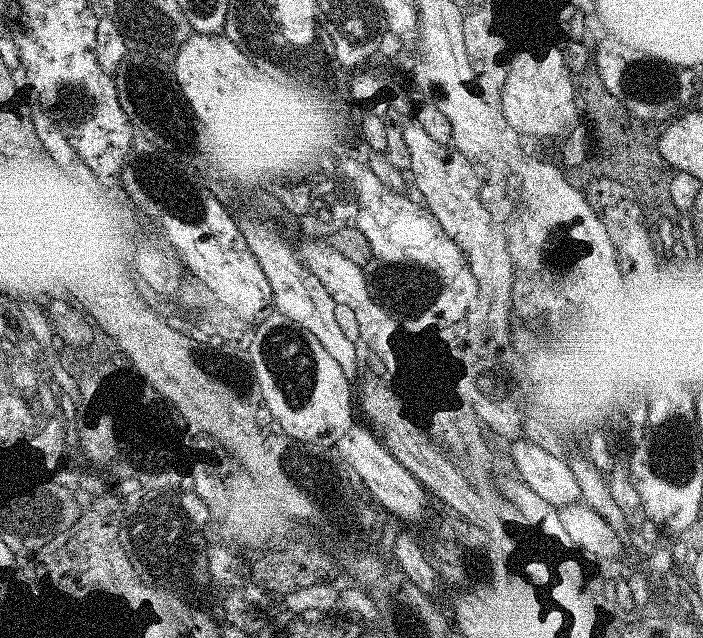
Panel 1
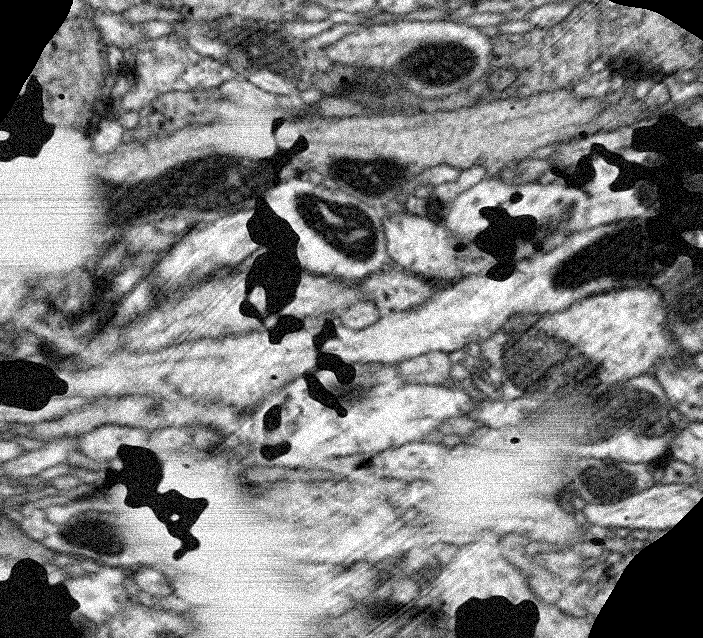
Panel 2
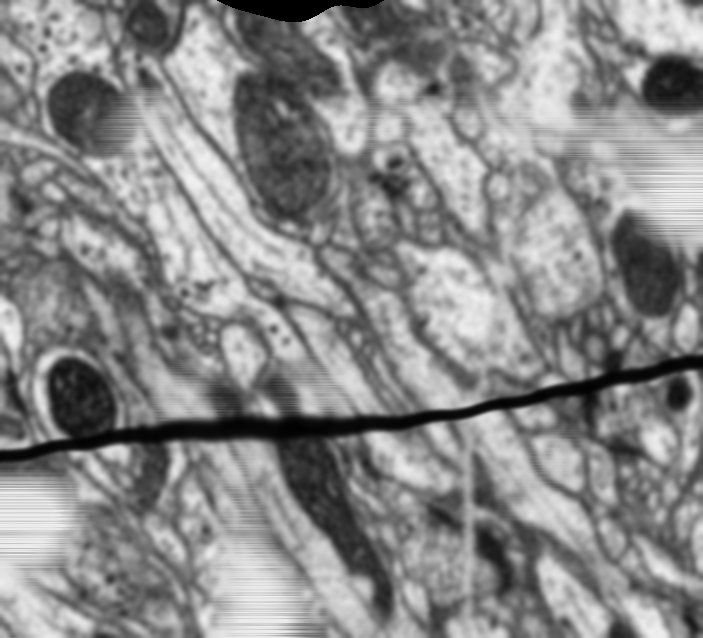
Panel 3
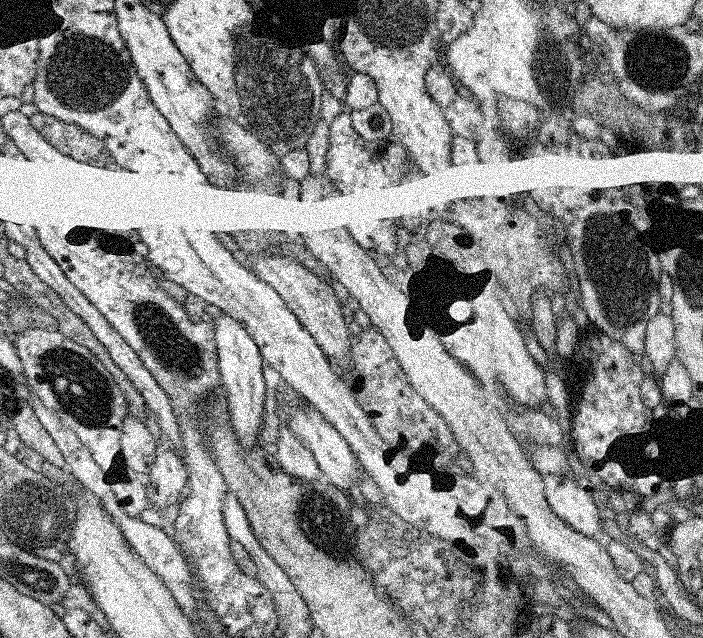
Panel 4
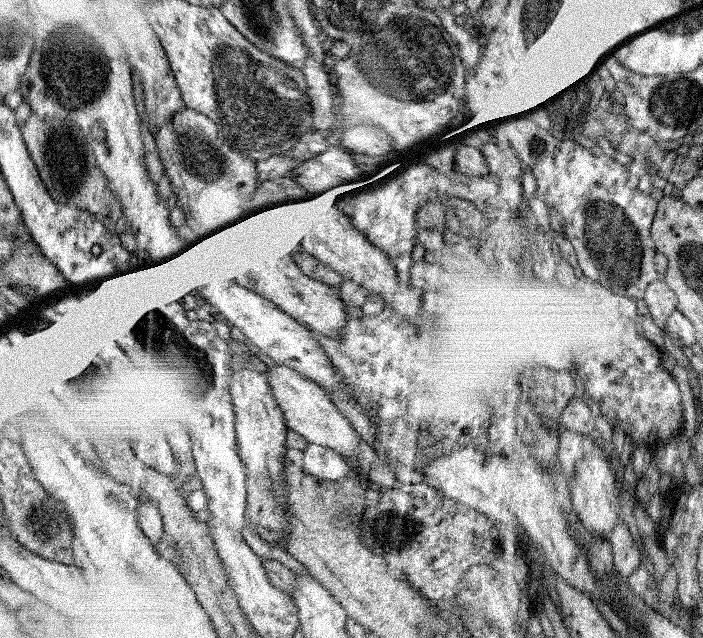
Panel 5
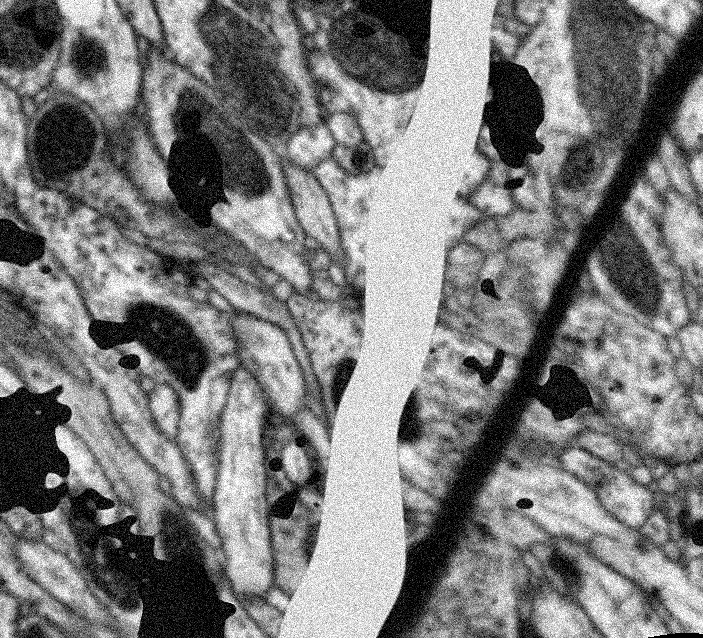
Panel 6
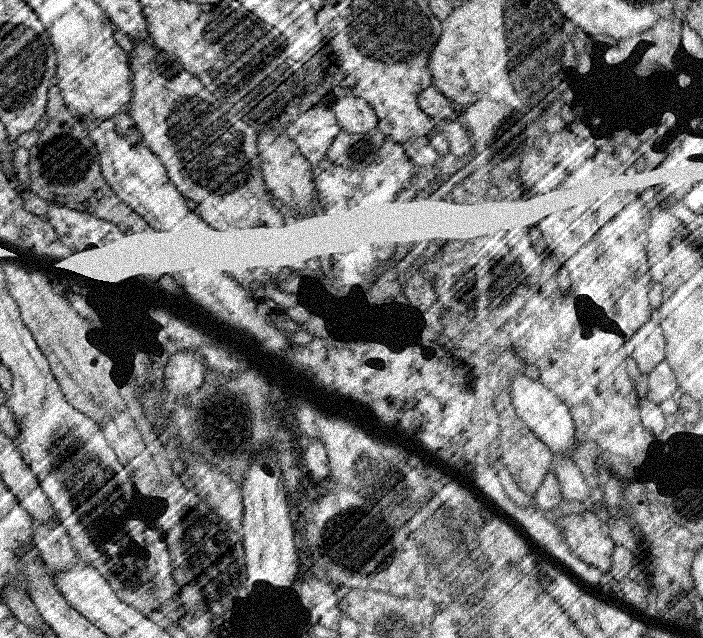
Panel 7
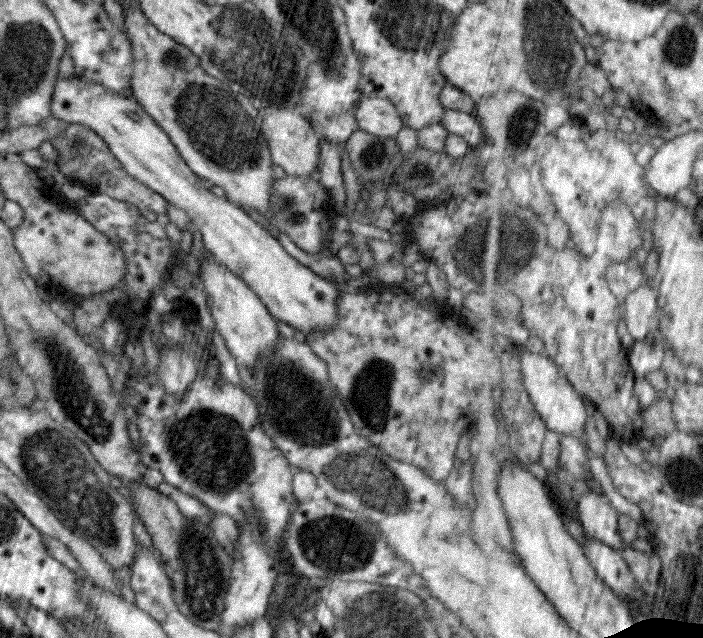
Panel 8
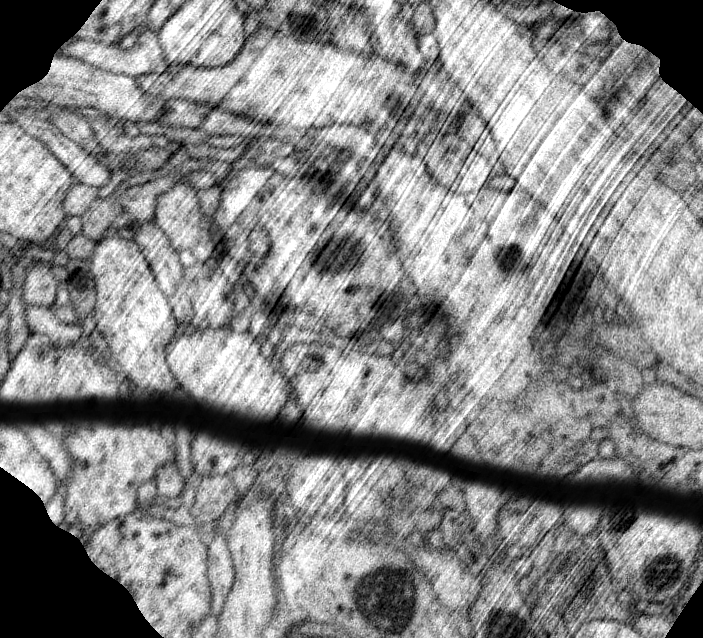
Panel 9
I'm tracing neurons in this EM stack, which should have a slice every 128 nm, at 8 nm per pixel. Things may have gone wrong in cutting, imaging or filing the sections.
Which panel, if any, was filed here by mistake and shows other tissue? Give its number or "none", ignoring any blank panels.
9

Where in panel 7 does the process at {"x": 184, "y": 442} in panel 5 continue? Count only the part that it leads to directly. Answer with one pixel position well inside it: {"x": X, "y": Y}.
{"x": 184, "y": 374}

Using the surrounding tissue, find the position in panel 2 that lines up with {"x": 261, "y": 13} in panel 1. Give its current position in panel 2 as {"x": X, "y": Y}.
{"x": 631, "y": 414}

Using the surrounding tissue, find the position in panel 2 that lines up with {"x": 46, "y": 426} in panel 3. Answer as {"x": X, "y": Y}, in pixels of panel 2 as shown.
{"x": 436, "y": 26}

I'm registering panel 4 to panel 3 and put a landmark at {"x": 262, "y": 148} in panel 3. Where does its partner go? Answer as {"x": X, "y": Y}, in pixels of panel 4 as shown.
{"x": 262, "y": 102}

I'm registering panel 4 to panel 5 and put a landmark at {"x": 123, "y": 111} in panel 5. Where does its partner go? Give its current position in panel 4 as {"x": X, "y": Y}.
{"x": 138, "y": 99}

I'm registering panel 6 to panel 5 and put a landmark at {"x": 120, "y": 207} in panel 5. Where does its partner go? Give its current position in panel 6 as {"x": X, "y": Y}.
{"x": 119, "y": 193}

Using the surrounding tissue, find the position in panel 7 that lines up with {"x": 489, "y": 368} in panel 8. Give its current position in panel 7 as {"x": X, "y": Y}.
{"x": 486, "y": 403}

